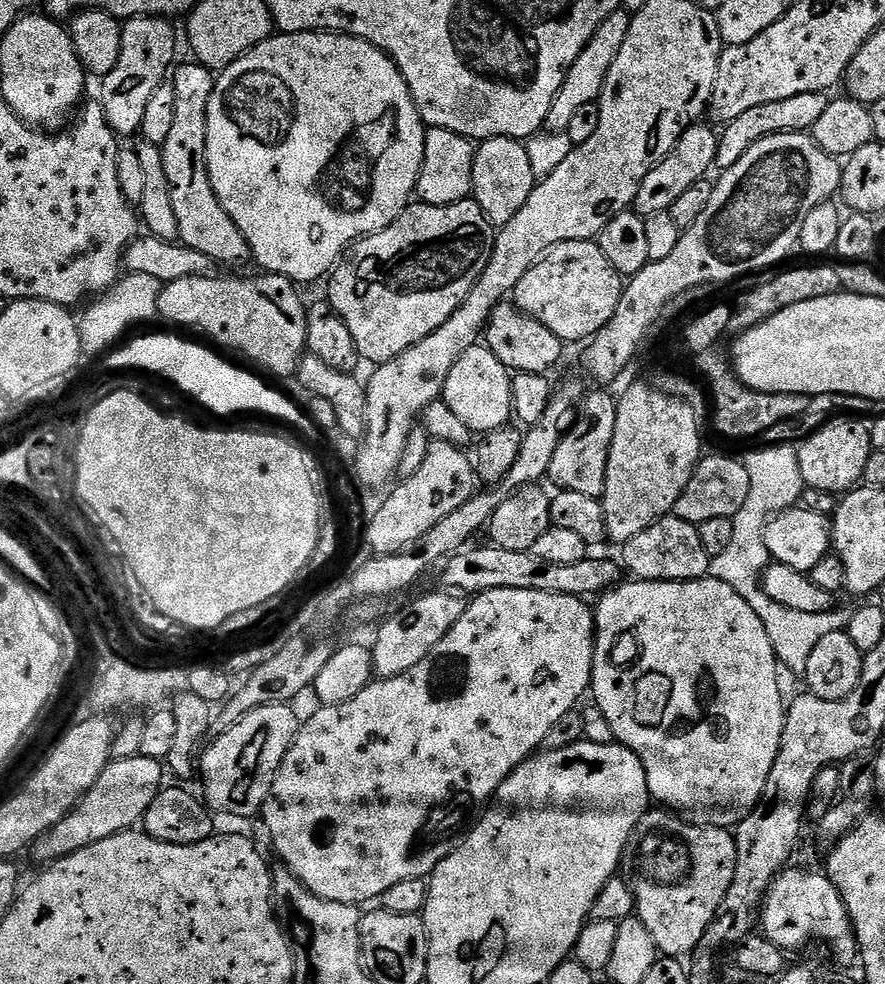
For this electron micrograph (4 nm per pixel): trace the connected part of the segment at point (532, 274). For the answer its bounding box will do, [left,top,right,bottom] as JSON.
[514,240,625,342]

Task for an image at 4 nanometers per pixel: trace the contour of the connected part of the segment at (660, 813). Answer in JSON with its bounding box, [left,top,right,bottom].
[622,806,736,958]

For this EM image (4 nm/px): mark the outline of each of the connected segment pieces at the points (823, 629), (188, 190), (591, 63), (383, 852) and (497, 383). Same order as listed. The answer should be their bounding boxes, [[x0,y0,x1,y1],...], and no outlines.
[[708,444,849,678],[162,62,253,270],[544,10,632,132],[262,590,596,906],[442,346,513,434]]

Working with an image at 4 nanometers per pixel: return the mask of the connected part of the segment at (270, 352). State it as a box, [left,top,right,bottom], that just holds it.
[158,274,308,377]

